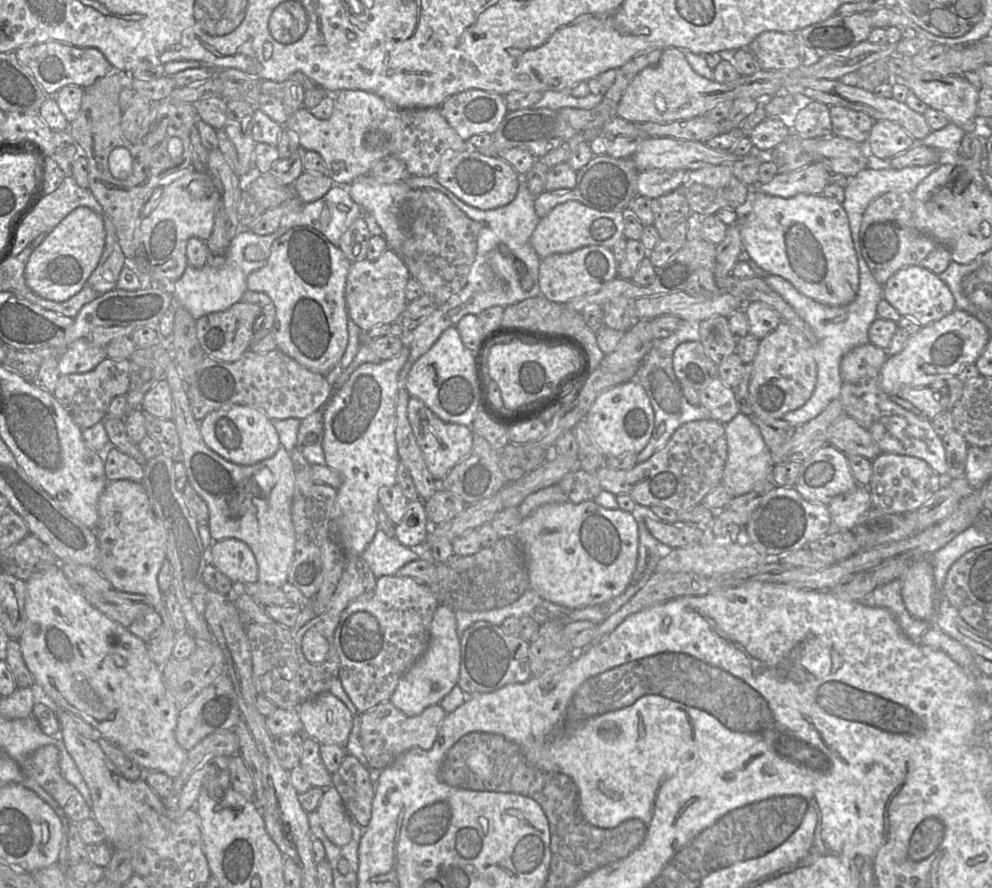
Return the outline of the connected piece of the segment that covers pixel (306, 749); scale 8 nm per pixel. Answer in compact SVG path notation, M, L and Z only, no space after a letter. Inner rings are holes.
M304 738L300 767L313 787L328 789L332 787L332 774L325 767L319 748L320 743Z

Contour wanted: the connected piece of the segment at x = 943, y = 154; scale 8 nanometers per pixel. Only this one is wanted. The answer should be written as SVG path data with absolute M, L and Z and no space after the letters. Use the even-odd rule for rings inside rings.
M951 121L944 128L931 131L917 143L934 148L939 155L938 164L955 164L963 158L962 140L965 134L964 129Z

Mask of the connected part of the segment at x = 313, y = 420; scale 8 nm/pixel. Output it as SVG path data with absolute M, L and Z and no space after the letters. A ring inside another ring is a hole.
M321 410L300 420L297 441L303 457L313 465L325 465L325 455L322 448L323 414Z

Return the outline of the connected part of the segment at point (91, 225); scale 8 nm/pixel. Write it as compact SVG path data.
M87 207L75 208L31 253L24 272L27 287L37 296L54 302L64 302L75 296L97 267L105 236L103 221L97 213Z

